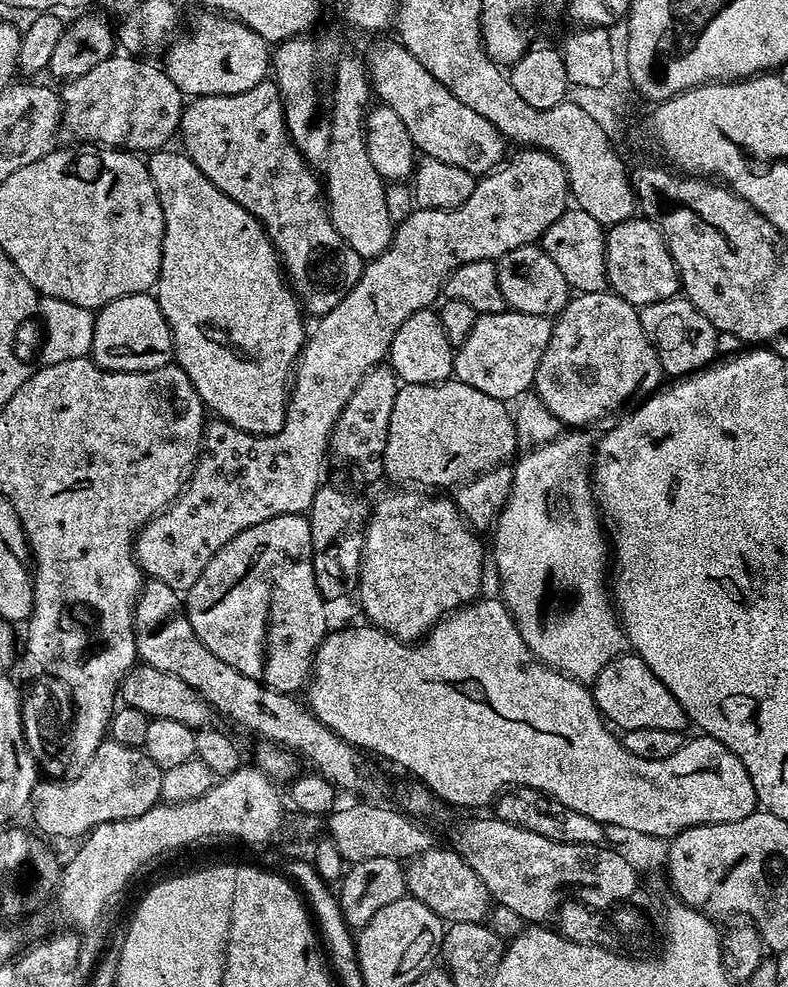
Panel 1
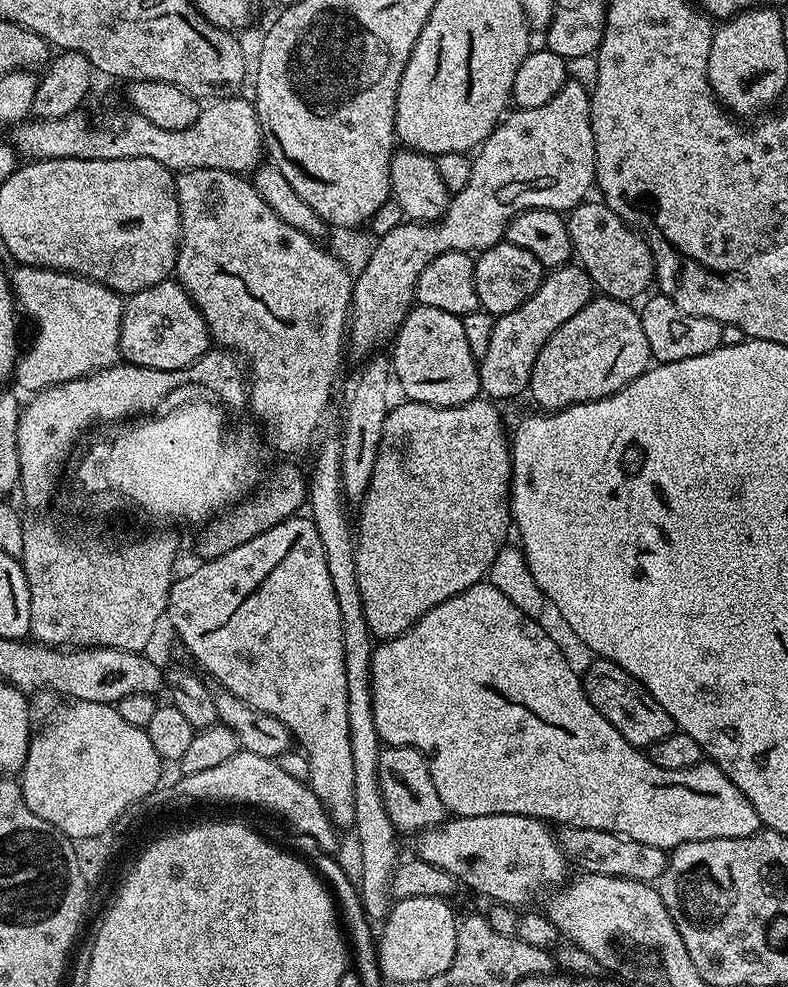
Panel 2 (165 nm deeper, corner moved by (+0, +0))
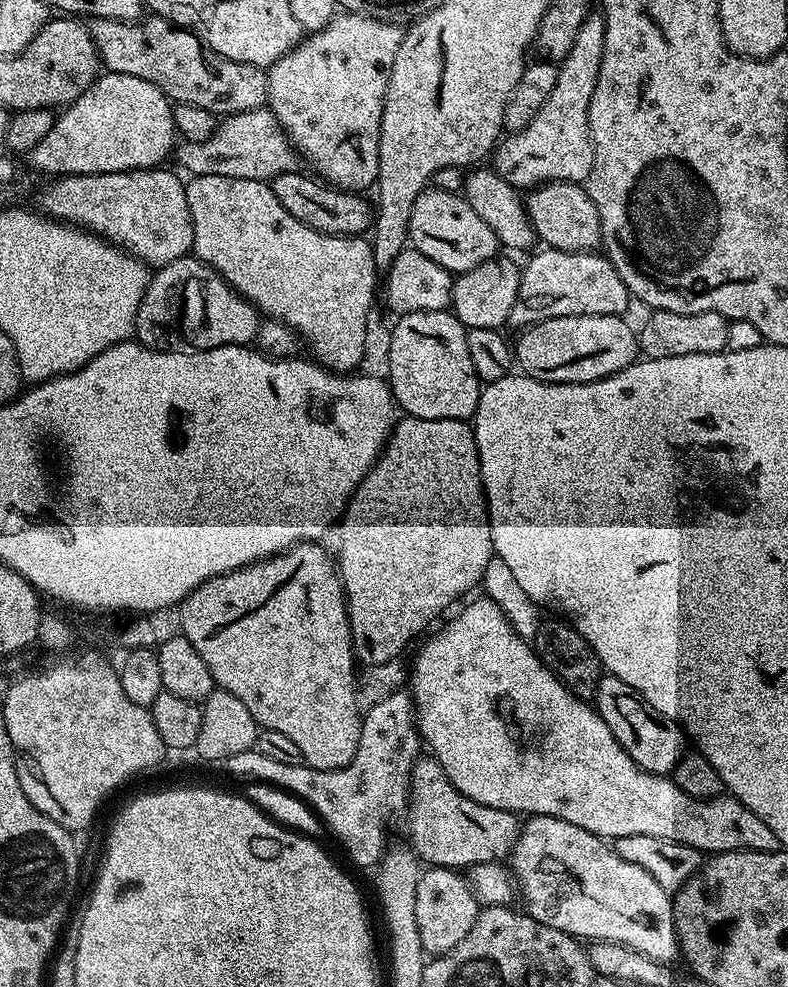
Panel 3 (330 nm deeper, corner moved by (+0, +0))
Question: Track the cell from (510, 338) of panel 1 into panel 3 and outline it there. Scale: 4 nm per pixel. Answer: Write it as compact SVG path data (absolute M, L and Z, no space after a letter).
M548 248L547 250L540 250L536 257L529 262L528 265L523 265L522 271L520 273L520 293L516 299L516 305L514 310L510 314L508 319L508 324L511 327L516 327L516 330L523 330L528 327L530 324L536 324L540 320L549 320L550 318L558 318L559 316L589 316L590 314L602 314L603 316L624 316L627 313L628 300L630 301L630 293L626 282L622 282L622 278L618 274L618 270L610 261L608 261L607 255L597 254L595 251L591 252L563 252L557 248Z

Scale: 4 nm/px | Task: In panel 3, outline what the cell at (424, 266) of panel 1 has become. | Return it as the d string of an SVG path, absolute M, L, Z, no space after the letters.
M590 14L578 26L578 35L574 38L574 46L570 46L570 54L558 64L558 82L554 90L550 90L550 98L542 102L542 110L534 114L534 122L521 132L505 135L495 149L495 172L510 181L518 190L531 190L539 185L554 180L564 180L568 184L580 184L587 181L590 170L594 166L594 149L592 135L588 129L588 111L590 98L594 98L594 86L598 82L598 70L602 66L602 50L606 46L606 22L603 15Z

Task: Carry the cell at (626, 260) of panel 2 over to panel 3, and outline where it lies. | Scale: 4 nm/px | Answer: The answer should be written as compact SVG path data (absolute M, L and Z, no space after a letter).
M554 180L539 185L527 193L526 207L532 229L541 245L563 252L591 252L601 247L598 210L580 184Z

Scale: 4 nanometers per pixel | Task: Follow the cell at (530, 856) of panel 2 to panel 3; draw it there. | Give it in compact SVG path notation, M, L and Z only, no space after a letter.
M528 816L523 821L520 837L516 840L516 844L510 853L511 860L510 871L516 881L518 896L521 901L524 899L522 908L530 918L534 918L546 926L554 926L554 930L562 930L568 936L575 936L584 942L598 940L618 942L622 946L646 954L646 958L654 958L659 964L672 964L675 961L675 956L678 956L680 942L676 939L676 927L674 926L674 914L672 913L673 897L666 890L662 890L662 886L658 886L658 882L654 882L654 878L650 878L650 874L646 874L646 870L642 870L640 866L634 866L632 862L626 862L626 858L619 856L615 847L607 839L590 834L590 830L582 830L582 826L574 826L574 822L562 822L562 818Z

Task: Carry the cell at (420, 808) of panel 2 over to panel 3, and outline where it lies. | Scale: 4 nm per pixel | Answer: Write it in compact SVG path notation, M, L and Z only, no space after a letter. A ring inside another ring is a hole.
M434 759L417 760L412 771L412 791L406 821L410 847L425 865L467 870L475 864L494 864L511 853L520 837L521 821L515 812L482 806L466 798L446 778L446 770ZM517 820L517 821L516 821ZM504 856L504 857L503 857Z

